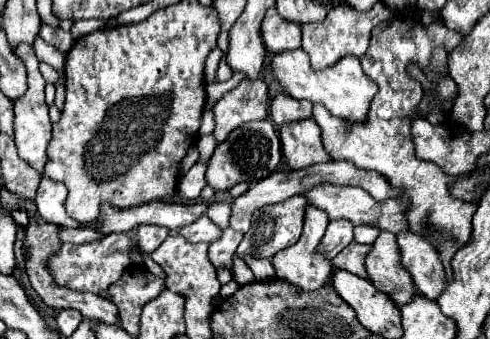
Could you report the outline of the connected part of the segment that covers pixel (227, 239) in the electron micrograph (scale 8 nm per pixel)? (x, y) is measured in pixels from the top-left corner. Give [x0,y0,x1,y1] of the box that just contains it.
[207,227,243,271]

